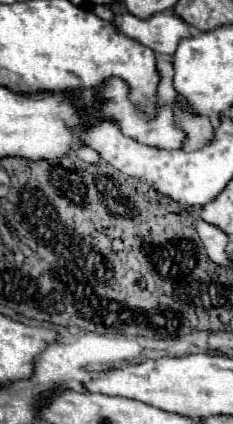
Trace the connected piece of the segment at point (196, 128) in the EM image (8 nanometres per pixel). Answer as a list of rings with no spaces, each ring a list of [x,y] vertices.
[[[176,109],[176,117],[188,135],[184,151],[196,151],[214,141],[214,125],[208,117],[196,117],[188,109]]]

